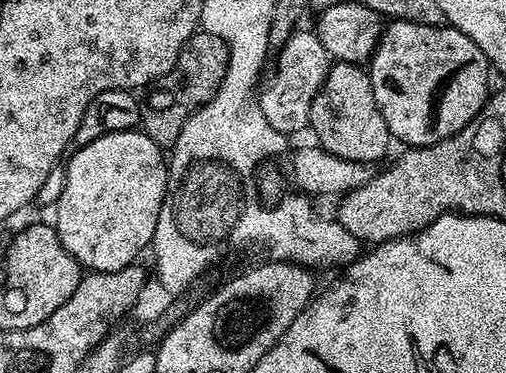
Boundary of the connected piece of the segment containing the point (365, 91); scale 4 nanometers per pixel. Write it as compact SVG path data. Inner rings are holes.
M335 61L331 65L321 90L312 102L308 128L318 135L317 143L324 151L349 162L376 164L392 145L387 122L372 91L369 71L351 62Z

